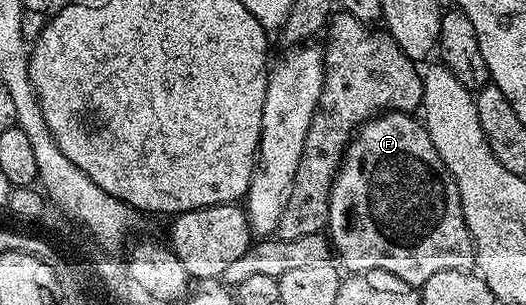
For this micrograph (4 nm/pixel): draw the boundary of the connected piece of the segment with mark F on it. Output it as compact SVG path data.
M391 110L358 127L330 189L326 230L341 269L350 274L383 270L421 288L436 272L475 269L474 241L464 220L456 180L440 160L425 125L410 112Z

